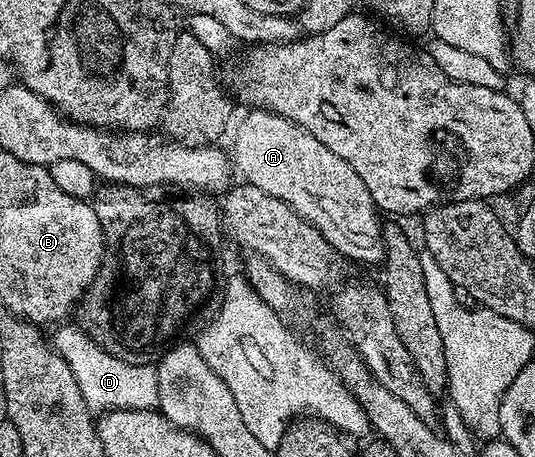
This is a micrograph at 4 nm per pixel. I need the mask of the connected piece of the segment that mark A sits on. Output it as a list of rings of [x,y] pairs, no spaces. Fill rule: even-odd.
[[[259,108],[249,109],[247,113],[230,149],[235,173],[239,177],[241,174],[247,185],[262,188],[262,192],[278,196],[278,200],[294,208],[298,216],[322,232],[341,259],[353,258],[368,266],[383,263],[382,222],[358,172],[289,118]]]

